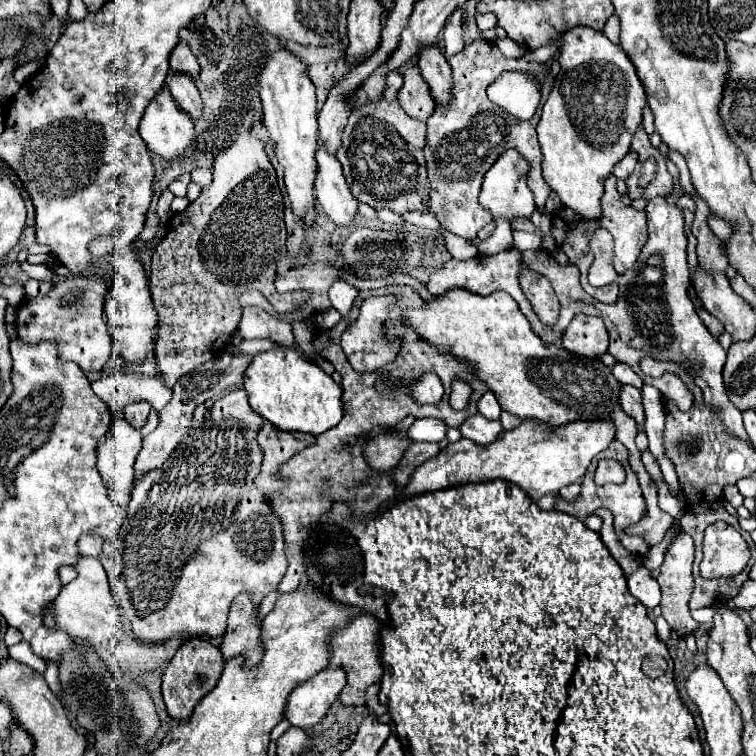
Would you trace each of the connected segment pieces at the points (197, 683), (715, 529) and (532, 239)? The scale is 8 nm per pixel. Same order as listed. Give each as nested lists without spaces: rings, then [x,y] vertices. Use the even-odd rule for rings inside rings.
[[[194,636],[194,640],[182,642],[162,674],[162,696],[168,714],[176,720],[186,720],[194,710],[194,706],[202,700],[202,696],[206,696],[214,688],[218,676],[222,674],[222,668],[224,668],[222,652],[208,640]]]
[[[714,522],[706,528],[704,560],[700,572],[704,578],[736,576],[750,560],[746,540],[726,522]]]
[[[514,232],[514,248],[524,252],[524,250],[538,250],[540,248],[540,236],[528,234],[528,232]]]

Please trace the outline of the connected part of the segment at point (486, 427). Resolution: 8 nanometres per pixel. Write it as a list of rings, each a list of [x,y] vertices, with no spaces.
[[[476,414],[466,418],[466,422],[460,426],[460,432],[464,438],[470,438],[478,444],[492,444],[494,438],[498,440],[498,434],[502,434],[504,428],[498,420],[486,420],[482,414]]]

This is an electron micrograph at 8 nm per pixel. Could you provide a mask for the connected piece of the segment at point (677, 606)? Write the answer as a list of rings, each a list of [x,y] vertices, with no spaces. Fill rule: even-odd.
[[[680,532],[676,536],[676,540],[672,542],[672,546],[666,552],[666,558],[662,562],[660,574],[658,574],[658,584],[662,588],[662,616],[666,618],[666,622],[672,626],[672,630],[678,632],[680,638],[684,638],[686,632],[696,632],[698,622],[690,616],[690,608],[688,608],[688,600],[690,600],[690,592],[694,590],[694,578],[692,578],[692,562],[694,562],[694,542],[686,532]]]

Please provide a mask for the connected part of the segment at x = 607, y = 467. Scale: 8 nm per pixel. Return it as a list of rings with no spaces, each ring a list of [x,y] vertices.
[[[606,458],[606,460],[600,460],[600,462],[598,462],[594,482],[598,482],[600,486],[604,486],[606,482],[622,484],[624,480],[626,480],[626,474],[624,474],[622,464],[618,464],[616,460],[610,460],[610,458]]]

